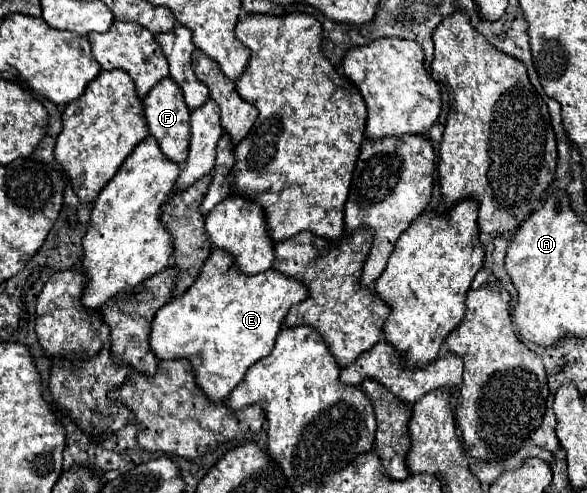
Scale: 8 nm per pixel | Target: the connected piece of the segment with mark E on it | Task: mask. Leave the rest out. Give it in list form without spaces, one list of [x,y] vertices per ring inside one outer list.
[[[213,250],[197,282],[155,314],[149,346],[159,362],[187,358],[193,364],[197,386],[205,398],[215,404],[225,402],[243,380],[247,368],[273,350],[289,308],[305,298],[305,284],[275,270],[255,276],[239,274],[227,252]]]

